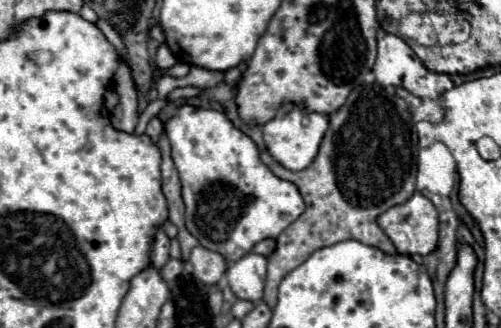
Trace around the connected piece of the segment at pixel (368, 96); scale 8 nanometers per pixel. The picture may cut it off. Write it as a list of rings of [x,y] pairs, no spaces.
[[[376,83],[356,87],[344,107],[328,117],[328,133],[308,169],[288,171],[276,163],[268,151],[262,153],[262,161],[270,171],[276,177],[294,183],[306,203],[306,211],[280,233],[274,253],[268,257],[264,301],[270,307],[276,305],[280,281],[316,249],[354,239],[388,255],[396,255],[396,247],[378,227],[376,219],[390,207],[404,203],[416,191],[414,161],[418,153],[418,137],[412,113],[392,95],[392,87],[384,89]]]

